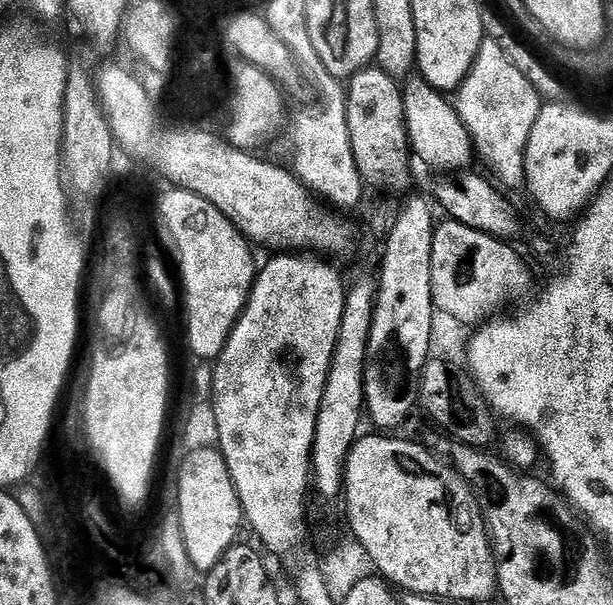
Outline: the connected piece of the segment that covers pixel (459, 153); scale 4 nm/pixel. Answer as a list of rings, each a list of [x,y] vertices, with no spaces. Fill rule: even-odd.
[[[421,75],[411,76],[405,82],[402,98],[406,108],[406,134],[410,136],[413,156],[442,173],[438,175],[458,175],[469,170],[470,160],[476,157],[474,144],[455,106]]]

